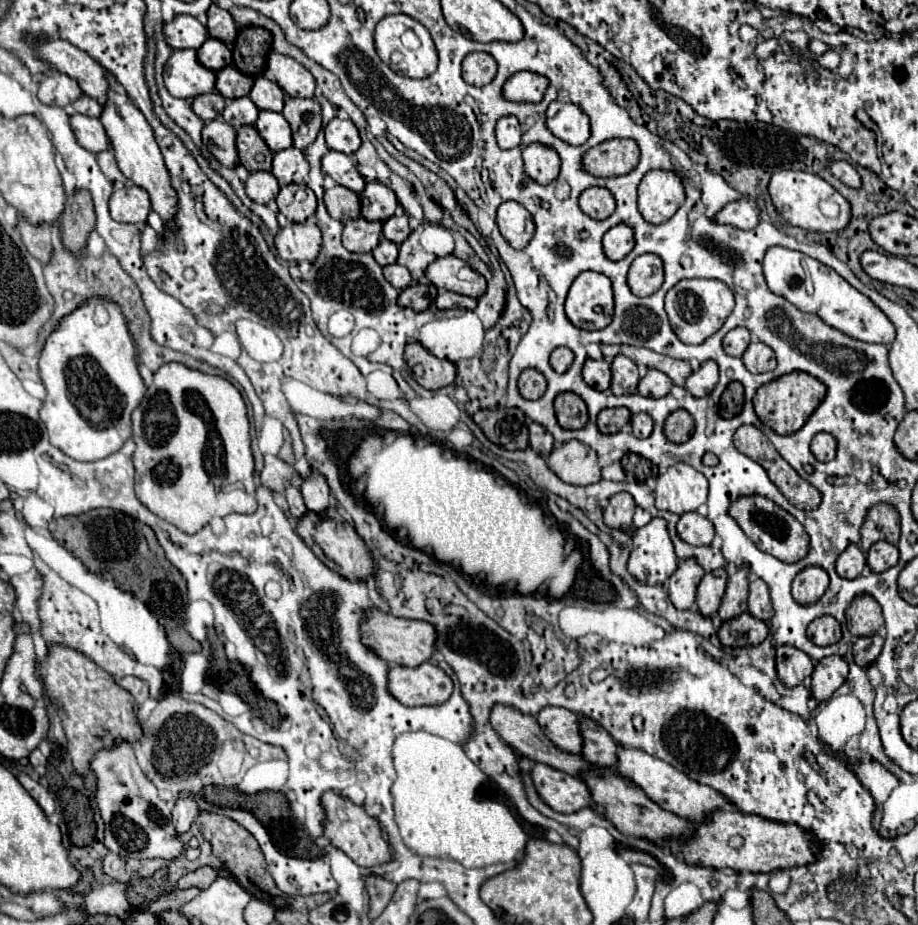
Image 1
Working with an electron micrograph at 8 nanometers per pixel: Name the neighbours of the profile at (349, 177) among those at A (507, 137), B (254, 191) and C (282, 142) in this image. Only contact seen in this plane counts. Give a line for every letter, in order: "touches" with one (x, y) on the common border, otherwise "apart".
A: apart
B: apart
C: apart

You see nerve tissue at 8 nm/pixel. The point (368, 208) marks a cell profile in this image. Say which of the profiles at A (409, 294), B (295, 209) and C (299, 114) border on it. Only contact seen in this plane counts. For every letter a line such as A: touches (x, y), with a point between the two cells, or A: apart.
A: apart
B: apart
C: apart

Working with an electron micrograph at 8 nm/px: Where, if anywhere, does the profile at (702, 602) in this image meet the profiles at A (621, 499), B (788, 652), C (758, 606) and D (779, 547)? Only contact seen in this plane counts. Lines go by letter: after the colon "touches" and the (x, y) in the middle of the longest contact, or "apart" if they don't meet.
A: apart
B: apart
C: apart
D: apart

